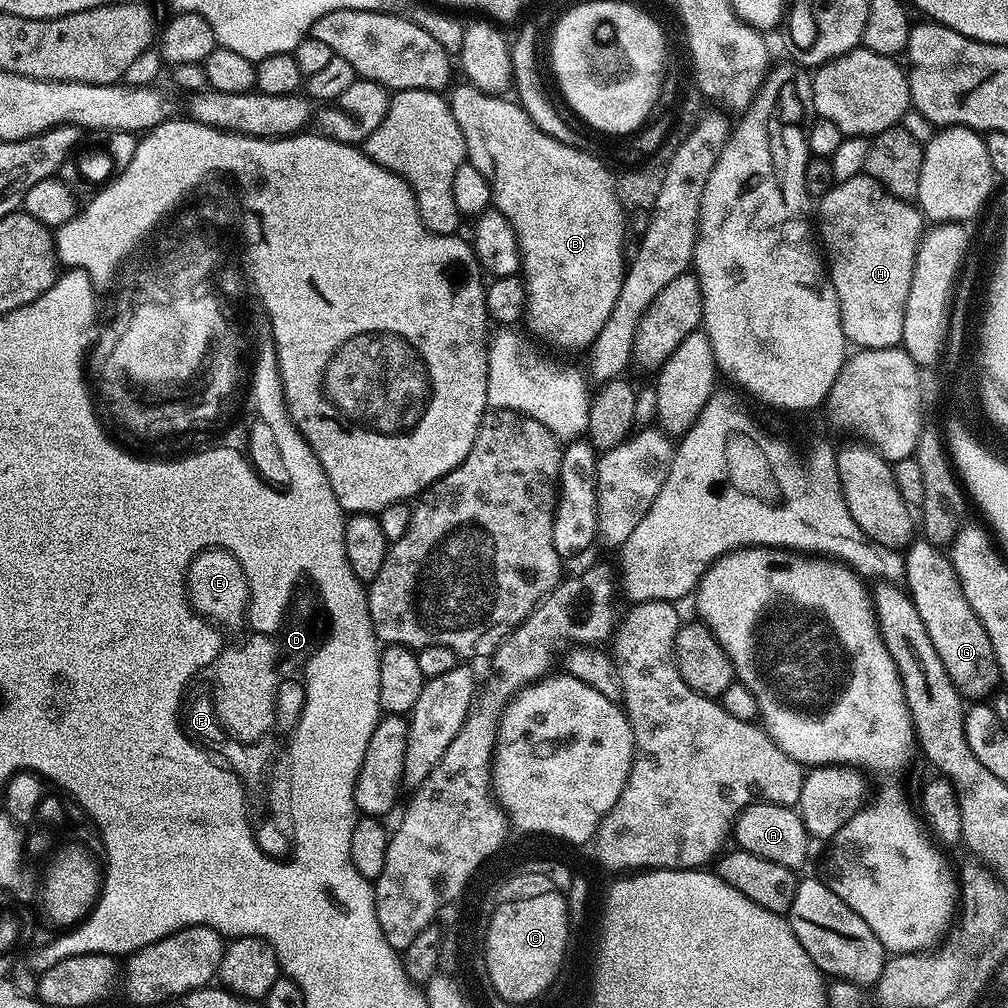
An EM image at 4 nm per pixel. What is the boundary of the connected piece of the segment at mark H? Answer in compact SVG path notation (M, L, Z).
M867 174L833 183L831 190L819 197L818 204L818 236L838 294L844 337L857 349L897 347L916 251L926 228L921 213L909 201L894 198Z

